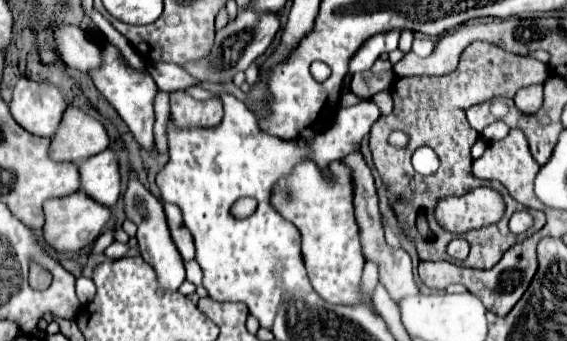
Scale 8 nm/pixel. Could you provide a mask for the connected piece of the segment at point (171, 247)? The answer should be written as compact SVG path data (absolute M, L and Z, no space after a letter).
M132 169L128 171L128 185L126 185L126 191L124 191L124 213L126 213L126 219L130 219L138 227L136 237L140 237L140 255L154 267L154 271L158 273L160 285L164 289L176 291L180 287L180 283L186 279L182 257L176 251L176 245L172 243L162 203L138 181L138 177Z

